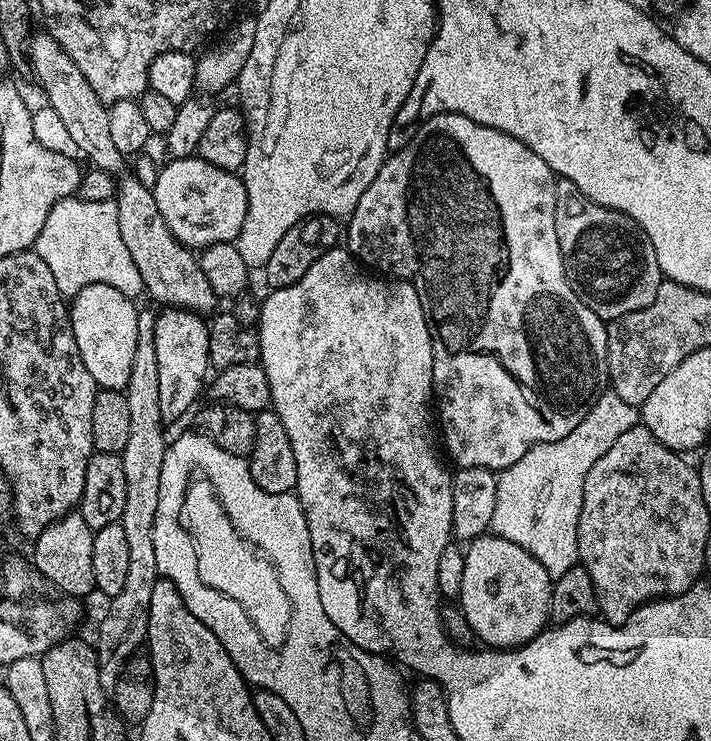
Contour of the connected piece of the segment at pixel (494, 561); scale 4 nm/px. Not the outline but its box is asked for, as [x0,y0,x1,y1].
[458,534,553,650]

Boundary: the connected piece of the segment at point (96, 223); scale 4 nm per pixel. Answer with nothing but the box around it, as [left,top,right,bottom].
[34,198,144,298]

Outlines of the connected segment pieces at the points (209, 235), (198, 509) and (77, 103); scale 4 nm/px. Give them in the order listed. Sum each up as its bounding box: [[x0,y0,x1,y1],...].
[[151,156,246,250],[182,478,292,649],[26,30,126,174]]

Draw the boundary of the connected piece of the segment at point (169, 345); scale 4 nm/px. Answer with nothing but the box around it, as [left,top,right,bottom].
[154,308,210,422]

